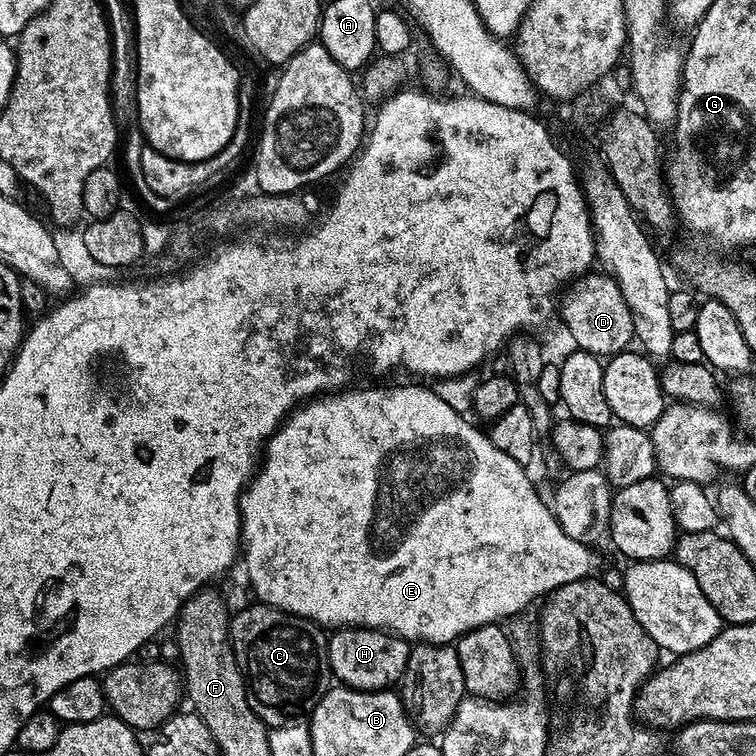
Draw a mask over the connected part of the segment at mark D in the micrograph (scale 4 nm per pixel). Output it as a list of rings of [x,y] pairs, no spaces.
[[[585,275],[571,287],[563,297],[562,312],[564,308],[565,314],[572,316],[572,325],[569,326],[568,332],[576,343],[573,345],[579,351],[589,352],[601,358],[611,358],[616,353],[625,351],[633,343],[636,331],[632,311],[630,306],[626,306],[626,298],[622,298],[622,290],[611,276],[592,275]]]

